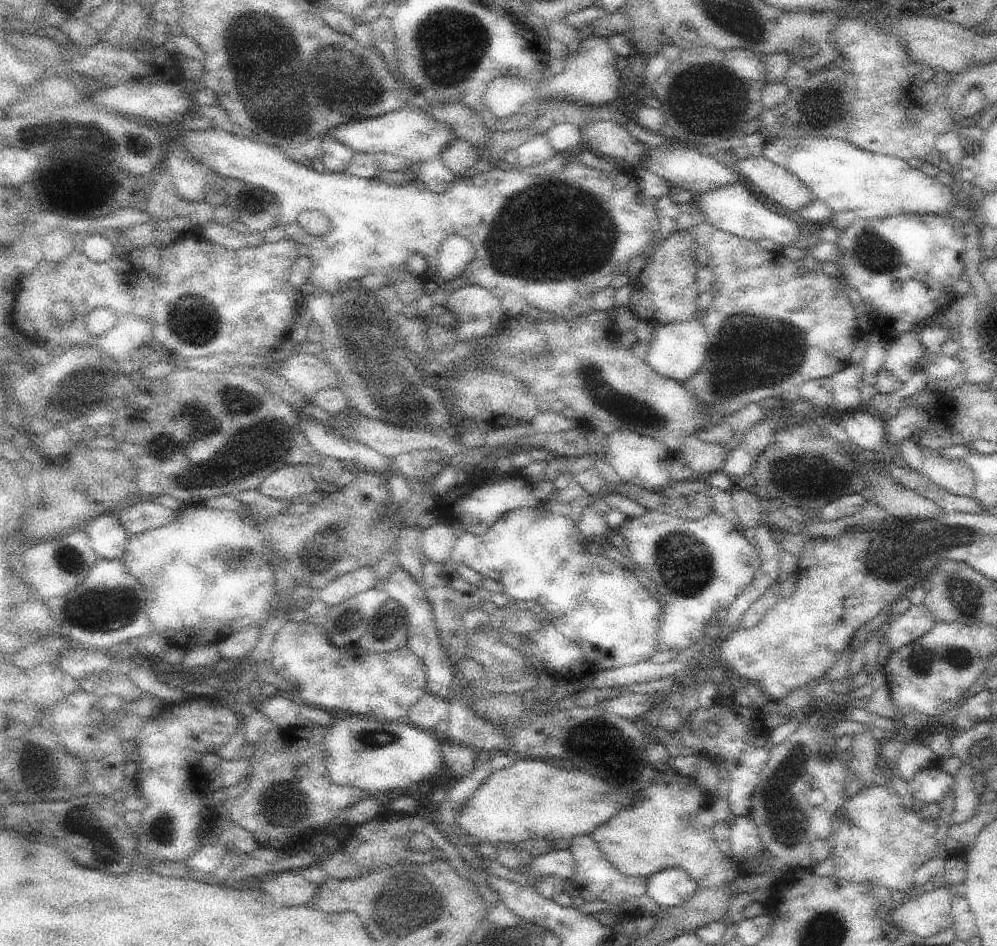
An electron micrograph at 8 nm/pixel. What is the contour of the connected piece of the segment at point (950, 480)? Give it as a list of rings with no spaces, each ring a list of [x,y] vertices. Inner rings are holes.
[[[920,448],[924,456],[923,466],[920,473],[928,476],[941,488],[951,494],[974,497],[976,478],[972,470],[959,459],[950,460],[940,454],[941,450]]]

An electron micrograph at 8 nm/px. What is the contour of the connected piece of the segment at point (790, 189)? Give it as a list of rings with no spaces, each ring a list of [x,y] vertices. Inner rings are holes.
[[[763,155],[740,160],[738,171],[747,185],[783,212],[796,216],[797,212],[814,200],[814,194],[796,174],[767,160]]]

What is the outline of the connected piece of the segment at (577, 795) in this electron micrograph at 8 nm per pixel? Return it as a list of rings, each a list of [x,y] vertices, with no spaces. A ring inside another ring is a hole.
[[[524,757],[510,767],[494,770],[474,796],[464,802],[456,820],[471,843],[518,843],[528,838],[573,841],[604,826],[612,816],[624,810],[634,796],[636,791],[624,792],[588,770],[566,770]]]

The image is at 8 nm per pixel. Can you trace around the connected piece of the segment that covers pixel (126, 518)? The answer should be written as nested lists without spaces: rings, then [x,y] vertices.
[[[145,498],[134,506],[122,510],[118,514],[118,520],[132,538],[134,535],[138,536],[170,524],[176,518],[176,513],[172,509],[165,508],[158,501]]]

